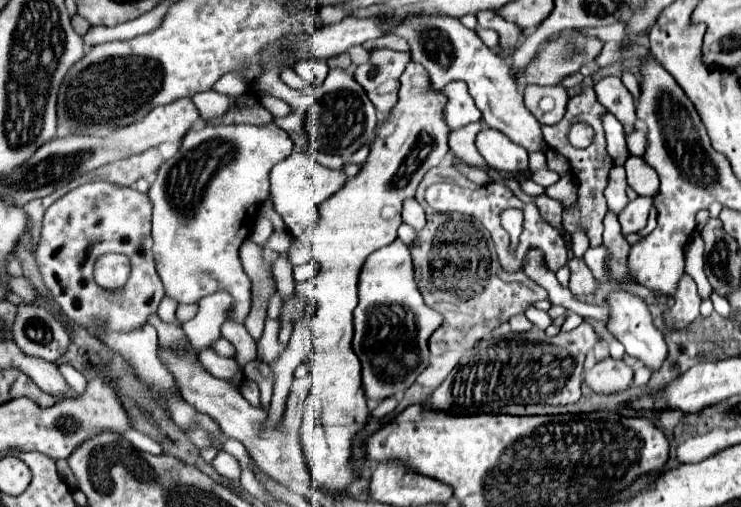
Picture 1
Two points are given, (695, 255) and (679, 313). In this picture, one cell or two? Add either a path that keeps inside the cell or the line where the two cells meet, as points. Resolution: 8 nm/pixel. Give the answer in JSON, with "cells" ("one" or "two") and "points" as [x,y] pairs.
{"cells":"two","points":[[684,274],[691,276],[692,280],[695,281],[698,287],[699,297],[702,300]]}

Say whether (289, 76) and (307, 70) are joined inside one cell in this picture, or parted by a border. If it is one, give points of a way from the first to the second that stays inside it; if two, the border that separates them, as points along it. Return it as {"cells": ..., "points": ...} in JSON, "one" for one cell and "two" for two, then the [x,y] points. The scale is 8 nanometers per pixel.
{"cells":"two","points":[[293,67],[295,73],[297,73],[297,75],[299,75],[299,77],[308,86]]}

